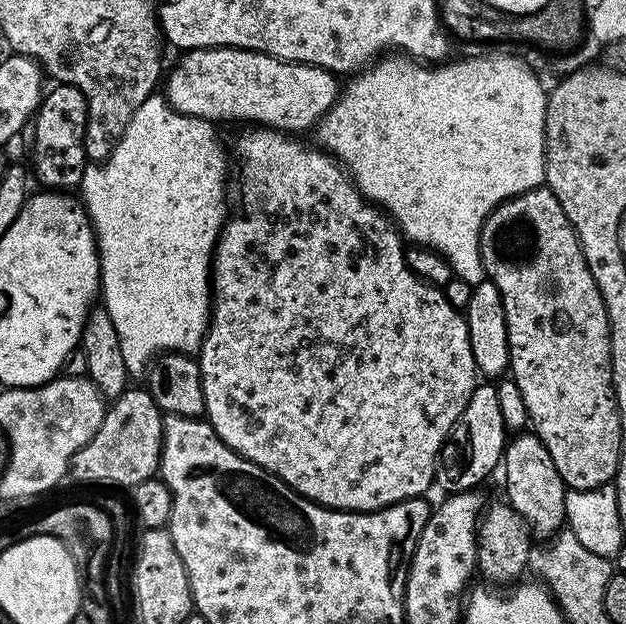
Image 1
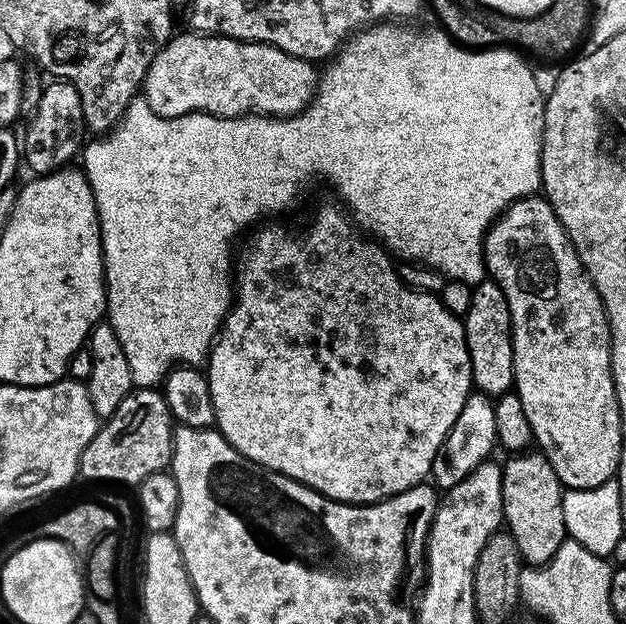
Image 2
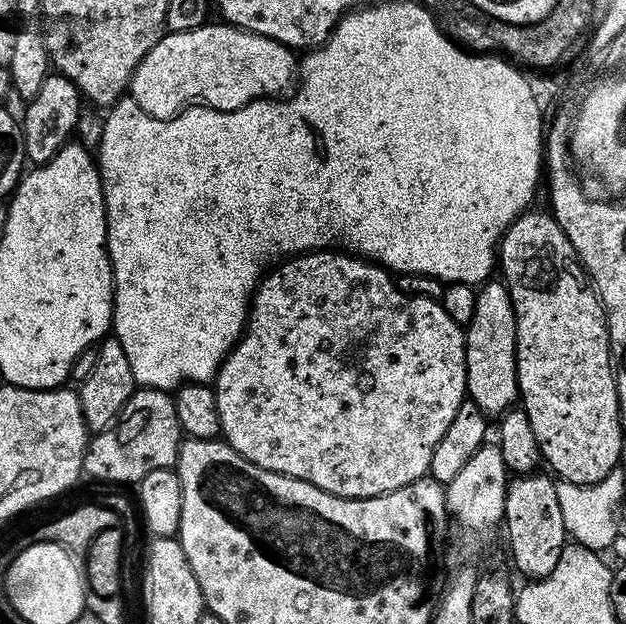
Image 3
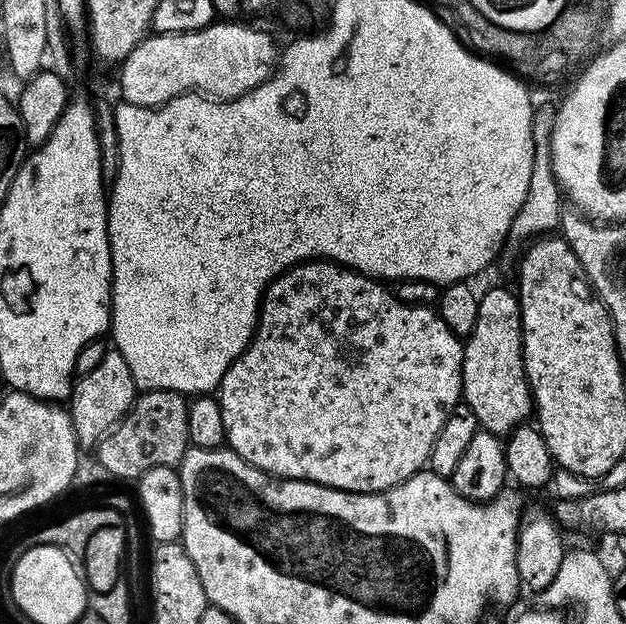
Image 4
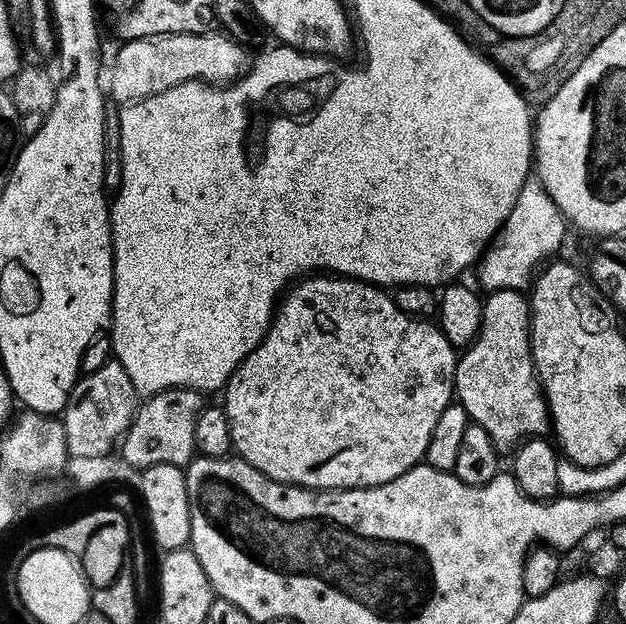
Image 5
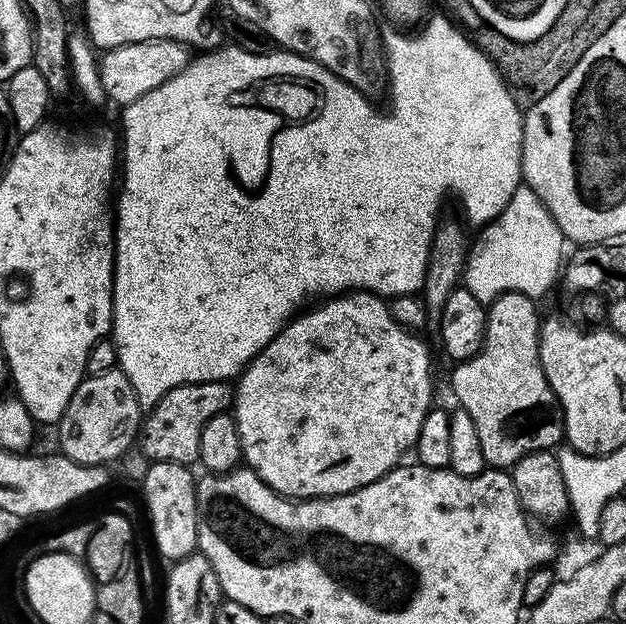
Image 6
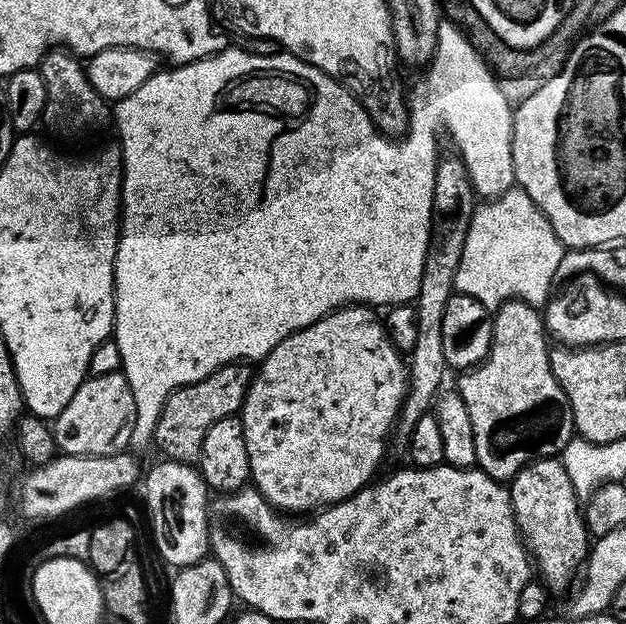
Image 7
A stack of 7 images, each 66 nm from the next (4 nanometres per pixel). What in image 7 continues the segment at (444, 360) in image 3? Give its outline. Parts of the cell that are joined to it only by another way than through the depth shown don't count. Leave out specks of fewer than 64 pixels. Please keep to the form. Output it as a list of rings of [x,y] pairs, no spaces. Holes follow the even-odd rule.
[[[353,304],[346,308],[339,308],[329,316],[323,316],[314,326],[306,326],[306,330],[298,330],[290,334],[270,354],[259,361],[255,369],[252,384],[244,399],[244,405],[238,413],[242,422],[242,430],[246,434],[246,454],[250,454],[250,470],[252,471],[251,483],[257,492],[265,496],[272,507],[284,514],[312,514],[329,504],[337,504],[340,500],[350,498],[361,488],[367,488],[370,481],[377,475],[380,463],[384,460],[384,451],[388,448],[388,435],[394,432],[394,425],[400,414],[400,406],[404,402],[404,395],[408,392],[408,365],[405,357],[388,337],[383,323],[375,316],[371,307],[363,304]]]

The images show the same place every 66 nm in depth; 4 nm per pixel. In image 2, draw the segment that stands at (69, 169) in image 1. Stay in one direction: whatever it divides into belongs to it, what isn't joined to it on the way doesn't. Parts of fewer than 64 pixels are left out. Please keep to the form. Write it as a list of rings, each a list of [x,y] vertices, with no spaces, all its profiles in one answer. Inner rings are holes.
[[[53,79],[45,83],[41,90],[41,101],[38,102],[36,111],[27,121],[28,129],[22,132],[22,160],[32,174],[45,176],[51,172],[59,172],[67,168],[77,159],[82,145],[86,140],[84,126],[84,111],[82,98],[78,98],[78,90],[65,80]]]

